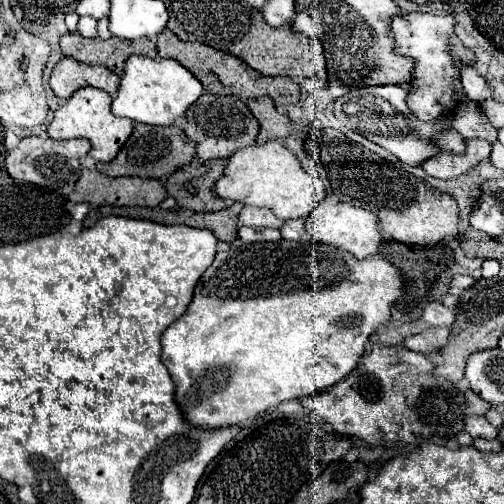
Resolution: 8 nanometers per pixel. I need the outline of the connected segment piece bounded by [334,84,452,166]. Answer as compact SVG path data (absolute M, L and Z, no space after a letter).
M394 84L356 88L334 100L334 116L350 132L356 132L356 134L368 138L370 142L386 148L390 154L398 156L404 164L418 166L426 158L438 154L438 148L430 144L430 138L434 134L438 134L440 130L450 128L452 116L446 116L444 120L436 120L436 124L424 124L408 112L406 96L408 96L408 90L402 86L394 86Z

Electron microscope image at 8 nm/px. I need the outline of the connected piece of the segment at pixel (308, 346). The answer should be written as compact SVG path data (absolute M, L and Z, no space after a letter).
M308 238L308 252L306 252L306 240L290 242L290 240L278 240L278 242L256 242L248 244L236 250L228 252L218 252L216 260L212 266L204 272L200 282L196 284L196 294L192 304L188 306L186 314L178 318L162 336L162 360L176 384L176 400L186 414L186 418L202 428L220 428L224 424L238 424L244 426L248 420L256 418L256 414L262 414L266 410L276 408L284 400L294 400L294 398L306 398L316 394L318 390L326 390L328 386L340 382L348 372L352 372L358 364L358 360L366 352L366 344L372 334L384 324L390 322L390 310L394 302L402 296L404 288L404 276L402 272L390 264L386 258L380 254L368 256L364 260L358 260L354 254L348 254L340 248L332 248L326 244L320 244L316 240Z

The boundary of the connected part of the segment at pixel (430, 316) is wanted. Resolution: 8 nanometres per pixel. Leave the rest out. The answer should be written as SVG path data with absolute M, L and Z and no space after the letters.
M440 302L428 304L422 312L422 318L430 326L444 326L444 328L452 328L452 324L456 322L456 314L452 310L448 310L446 306L442 306Z

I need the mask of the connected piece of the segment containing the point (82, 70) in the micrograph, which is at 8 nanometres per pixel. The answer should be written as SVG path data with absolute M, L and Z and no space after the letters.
M62 58L50 76L50 86L54 94L64 100L84 86L100 88L114 98L118 92L118 84L120 76L114 74L112 70L104 66L88 66L74 58Z

